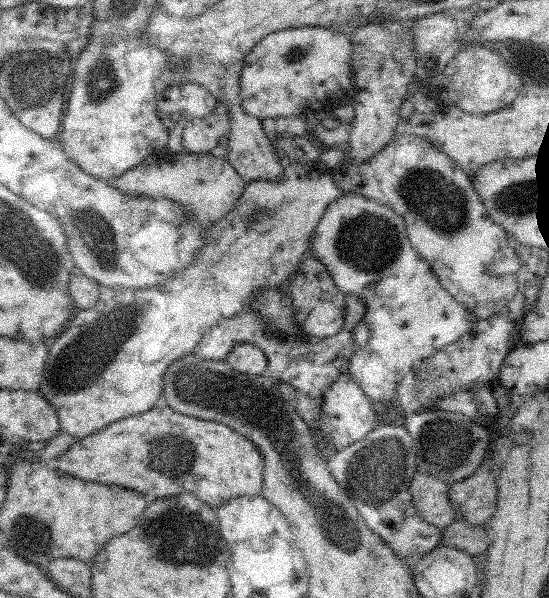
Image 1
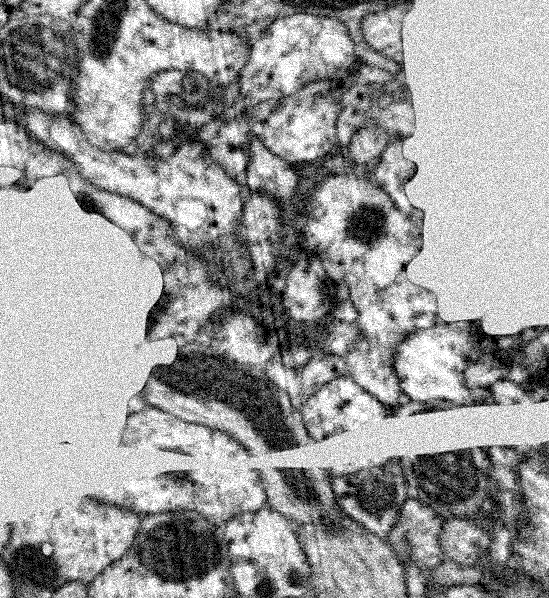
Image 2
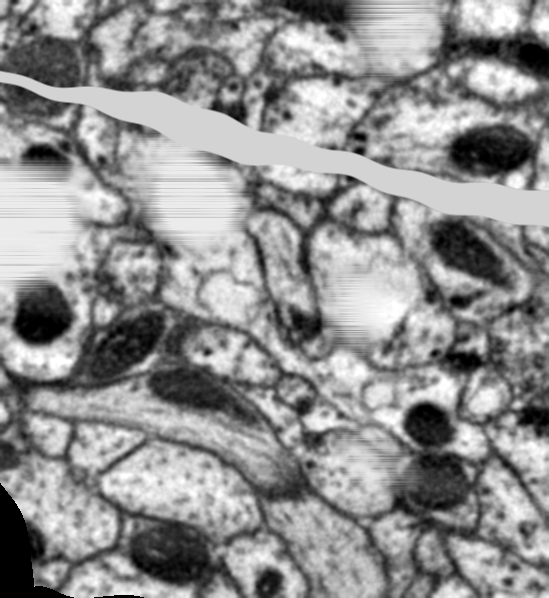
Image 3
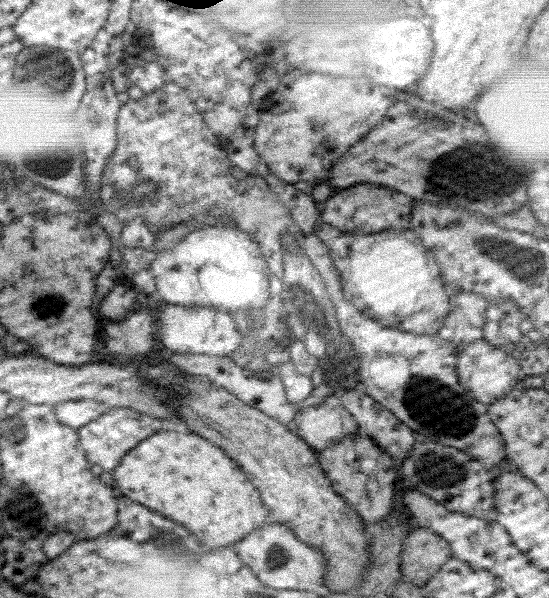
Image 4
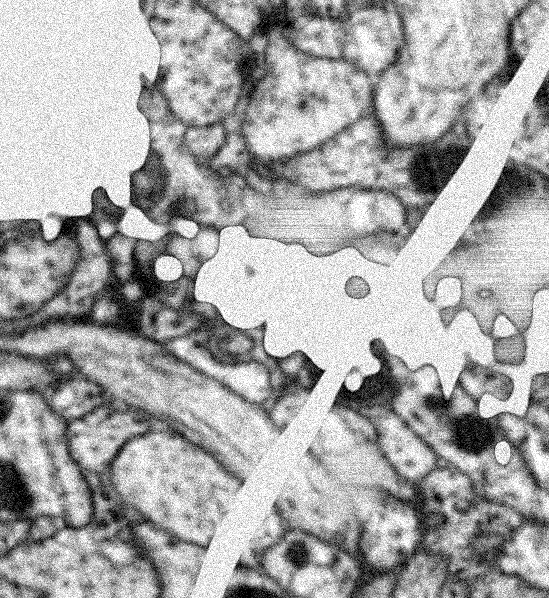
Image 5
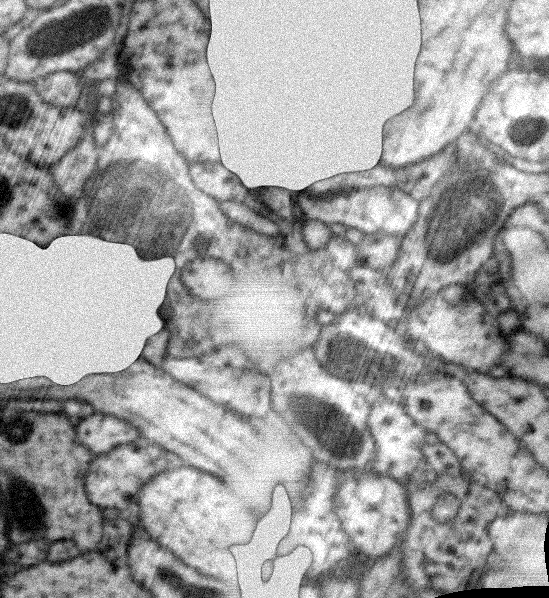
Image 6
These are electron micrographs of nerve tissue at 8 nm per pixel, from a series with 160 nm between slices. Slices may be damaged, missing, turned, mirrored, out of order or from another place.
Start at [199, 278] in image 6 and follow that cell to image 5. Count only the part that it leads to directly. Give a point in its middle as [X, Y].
[191, 253]

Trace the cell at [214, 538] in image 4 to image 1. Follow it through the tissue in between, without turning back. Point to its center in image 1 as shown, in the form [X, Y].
[162, 453]

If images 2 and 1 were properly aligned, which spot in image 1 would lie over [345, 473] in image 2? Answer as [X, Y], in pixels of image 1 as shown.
[343, 461]

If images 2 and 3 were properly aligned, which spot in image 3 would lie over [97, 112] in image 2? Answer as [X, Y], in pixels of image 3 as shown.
[98, 139]

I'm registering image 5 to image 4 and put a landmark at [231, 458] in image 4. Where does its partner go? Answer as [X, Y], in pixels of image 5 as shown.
[219, 451]

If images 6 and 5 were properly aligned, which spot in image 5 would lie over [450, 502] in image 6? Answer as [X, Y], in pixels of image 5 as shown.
[460, 528]

